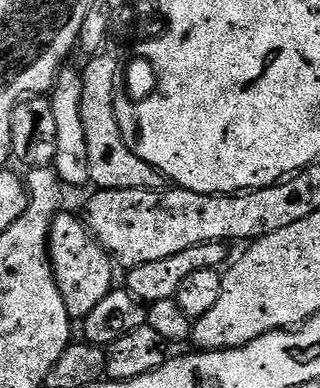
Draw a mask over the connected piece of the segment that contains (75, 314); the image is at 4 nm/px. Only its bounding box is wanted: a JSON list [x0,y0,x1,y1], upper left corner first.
[47,210,113,318]

